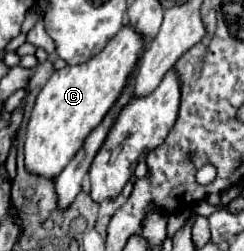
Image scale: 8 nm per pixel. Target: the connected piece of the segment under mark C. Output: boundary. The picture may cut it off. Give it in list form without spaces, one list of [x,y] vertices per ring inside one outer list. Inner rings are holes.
[[[127,25],[109,45],[83,65],[67,65],[51,75],[37,95],[25,137],[25,169],[31,175],[55,179],[71,157],[83,147],[85,137],[103,121],[111,105],[129,81],[129,75],[143,53],[141,37]]]

